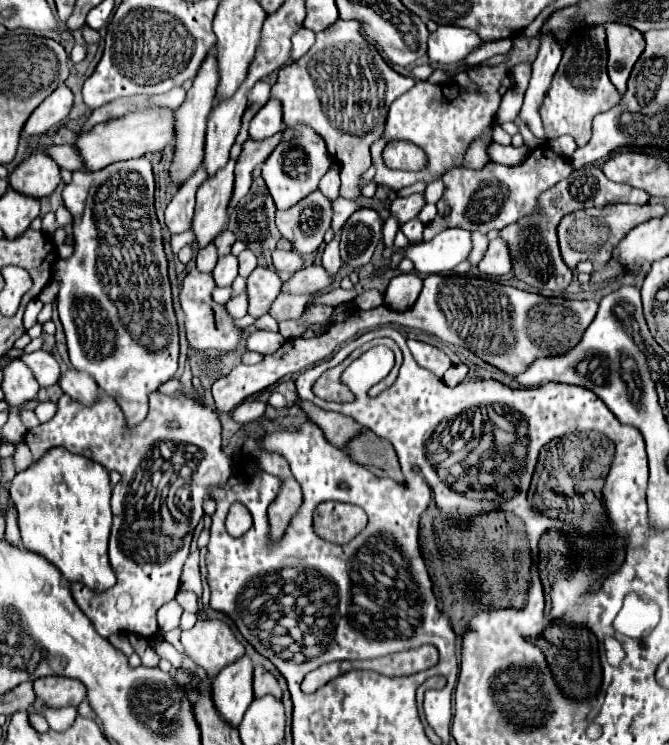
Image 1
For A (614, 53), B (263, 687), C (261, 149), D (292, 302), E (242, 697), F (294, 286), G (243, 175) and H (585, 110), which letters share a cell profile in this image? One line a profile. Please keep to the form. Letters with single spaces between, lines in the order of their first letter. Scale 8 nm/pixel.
A
B
C G
D
E
F
H

